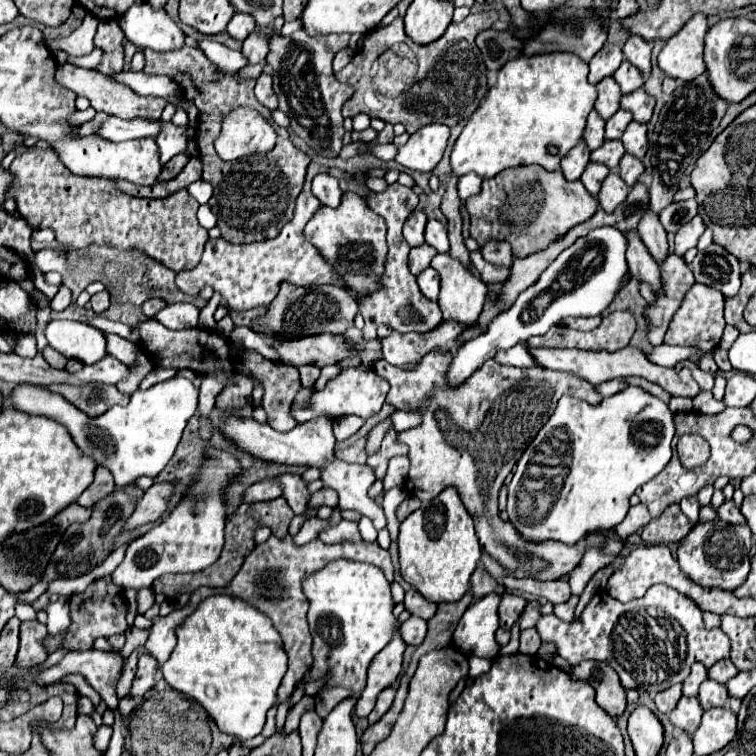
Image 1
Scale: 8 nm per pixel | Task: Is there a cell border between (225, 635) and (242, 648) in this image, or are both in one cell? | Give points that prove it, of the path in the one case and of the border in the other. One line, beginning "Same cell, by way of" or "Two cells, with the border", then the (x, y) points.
Same cell, by way of (234, 650)

